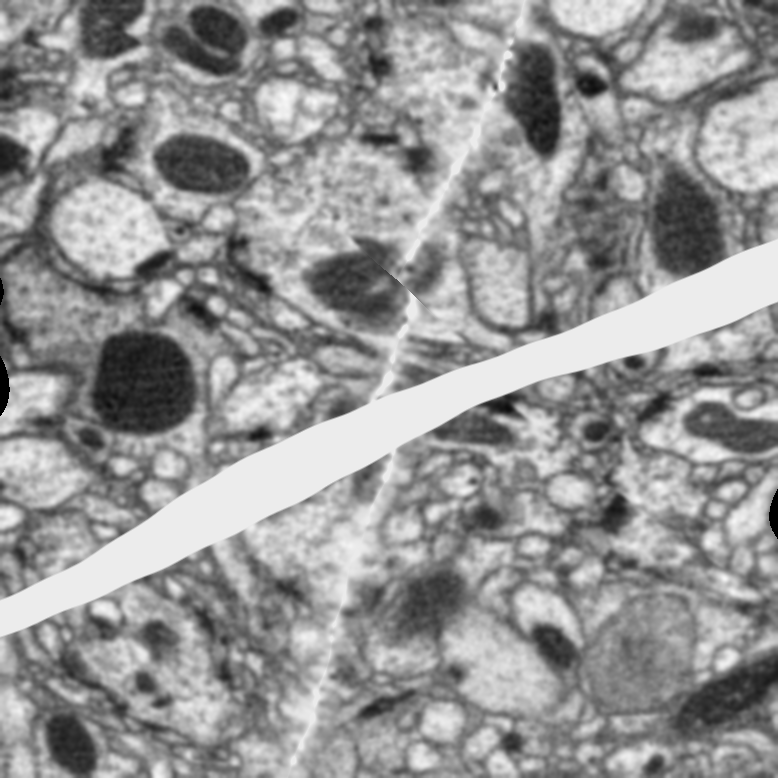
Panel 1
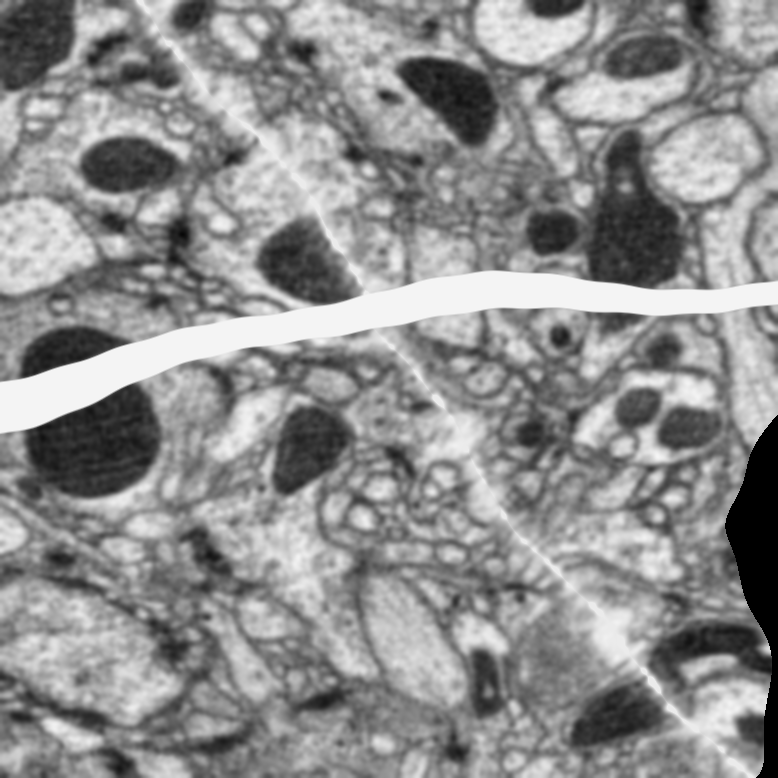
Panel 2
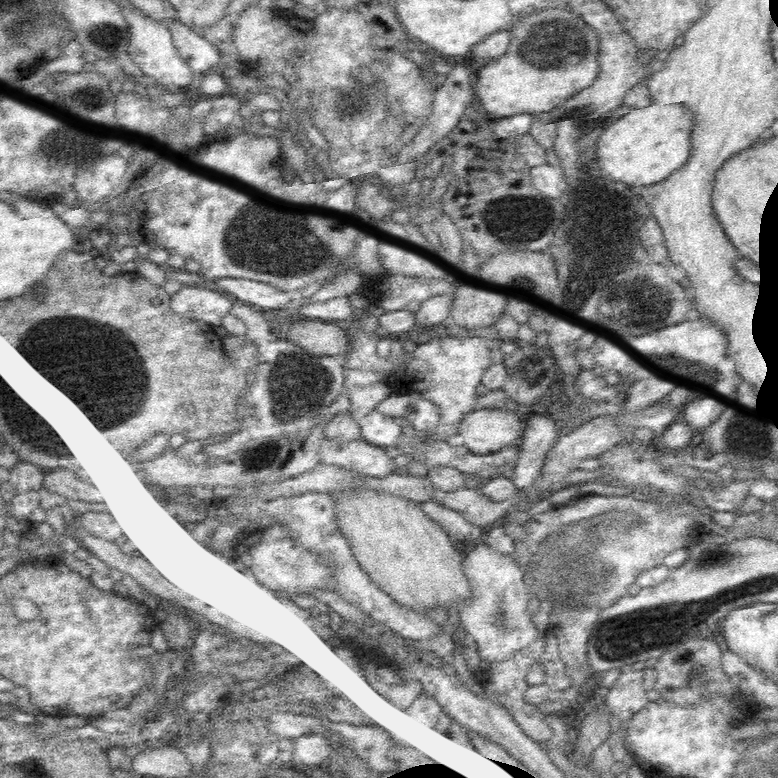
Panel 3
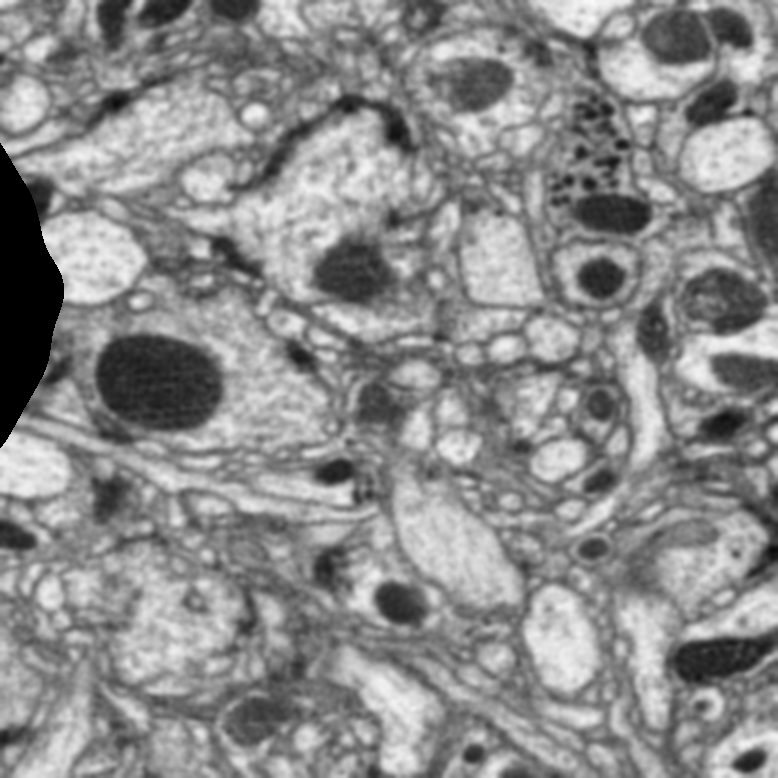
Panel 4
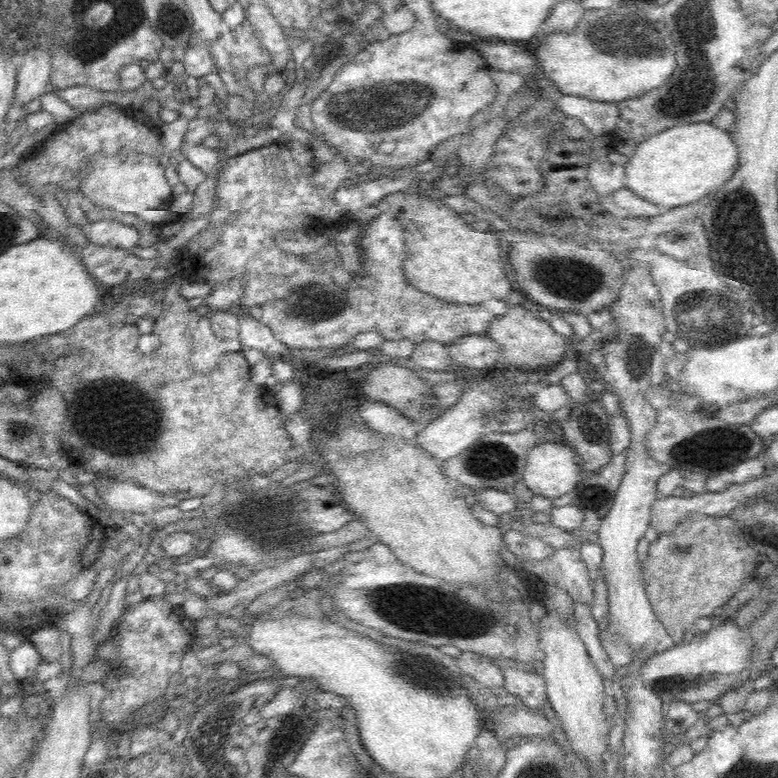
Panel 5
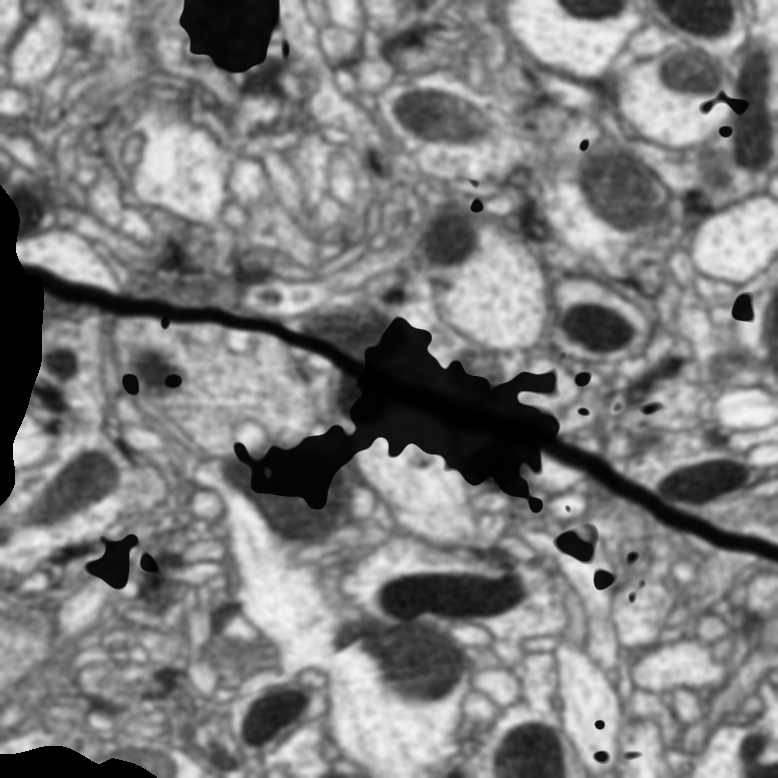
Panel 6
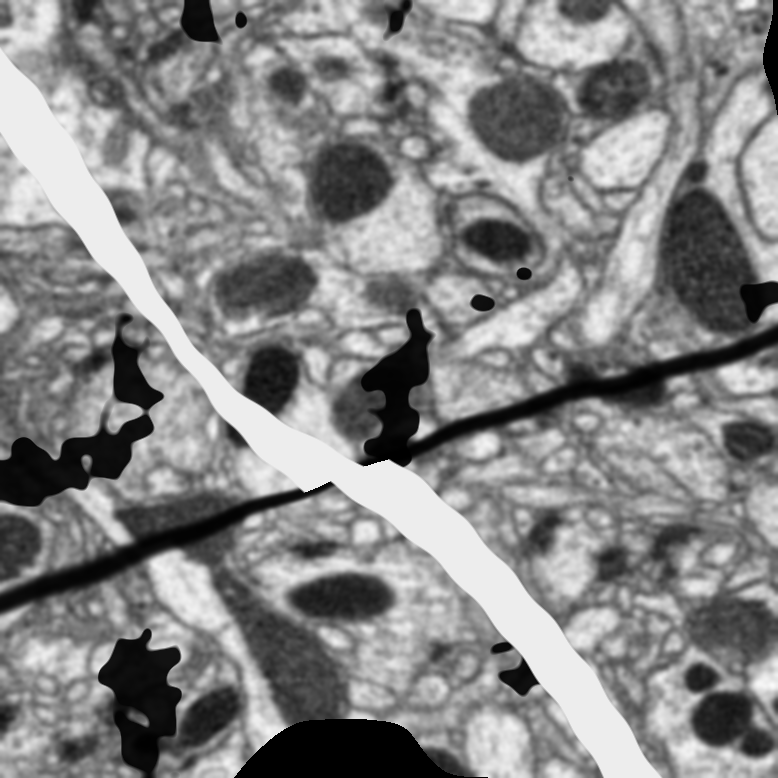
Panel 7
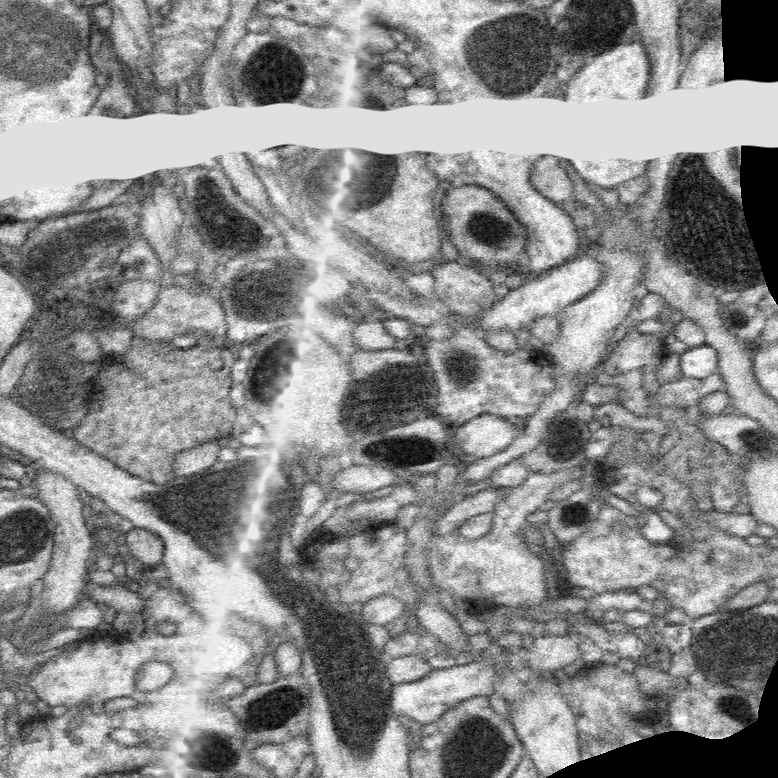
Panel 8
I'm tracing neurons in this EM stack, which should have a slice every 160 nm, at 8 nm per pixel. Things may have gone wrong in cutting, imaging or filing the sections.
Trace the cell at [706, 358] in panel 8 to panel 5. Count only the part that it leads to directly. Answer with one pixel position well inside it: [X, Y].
[772, 422]

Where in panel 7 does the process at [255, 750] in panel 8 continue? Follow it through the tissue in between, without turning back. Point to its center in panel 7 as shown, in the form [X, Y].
[228, 763]

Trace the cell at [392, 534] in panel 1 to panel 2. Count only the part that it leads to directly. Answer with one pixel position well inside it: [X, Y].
[332, 511]

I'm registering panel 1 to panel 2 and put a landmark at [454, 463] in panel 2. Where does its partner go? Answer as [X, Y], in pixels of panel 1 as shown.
[531, 457]

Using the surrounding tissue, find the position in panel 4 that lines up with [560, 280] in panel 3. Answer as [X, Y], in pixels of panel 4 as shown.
[648, 281]

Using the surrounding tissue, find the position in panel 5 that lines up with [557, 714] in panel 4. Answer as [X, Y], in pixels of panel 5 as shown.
[567, 732]

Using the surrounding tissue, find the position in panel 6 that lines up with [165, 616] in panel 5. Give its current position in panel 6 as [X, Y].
[178, 566]

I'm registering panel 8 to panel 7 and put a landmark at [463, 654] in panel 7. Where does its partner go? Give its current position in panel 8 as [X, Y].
[505, 616]

